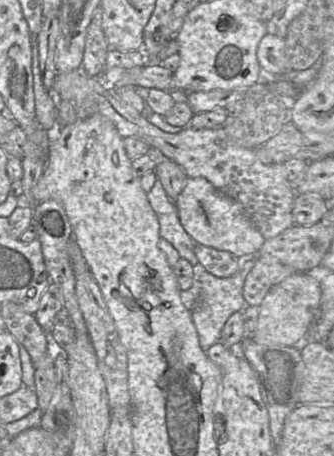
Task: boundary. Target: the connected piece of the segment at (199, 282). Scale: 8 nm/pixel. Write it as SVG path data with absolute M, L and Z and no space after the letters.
M241 256L239 258L239 270L231 277L219 278L207 272L199 263L194 267L193 285L185 293L188 299L188 308L196 327L200 347L204 352L219 342L221 331L228 318L238 311L243 311L246 302L243 297L243 285L247 274L254 266L255 258L253 256Z

